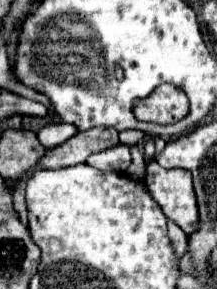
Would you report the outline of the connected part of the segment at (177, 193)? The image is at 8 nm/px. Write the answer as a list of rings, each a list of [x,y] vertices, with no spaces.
[[[151,161],[147,165],[145,183],[165,217],[177,223],[187,237],[199,229],[199,209],[189,171],[163,169],[157,161]]]

